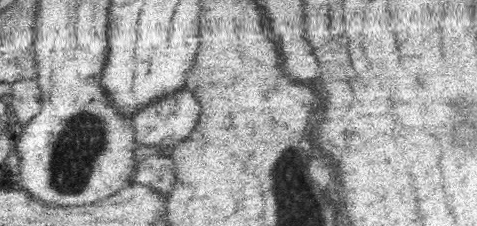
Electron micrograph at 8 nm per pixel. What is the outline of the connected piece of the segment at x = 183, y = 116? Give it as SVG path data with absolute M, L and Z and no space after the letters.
M176 89L174 93L168 93L164 97L158 97L156 101L150 101L146 105L134 109L131 117L134 126L135 140L138 144L154 146L159 149L167 148L181 142L196 125L200 107L196 97L187 89Z

